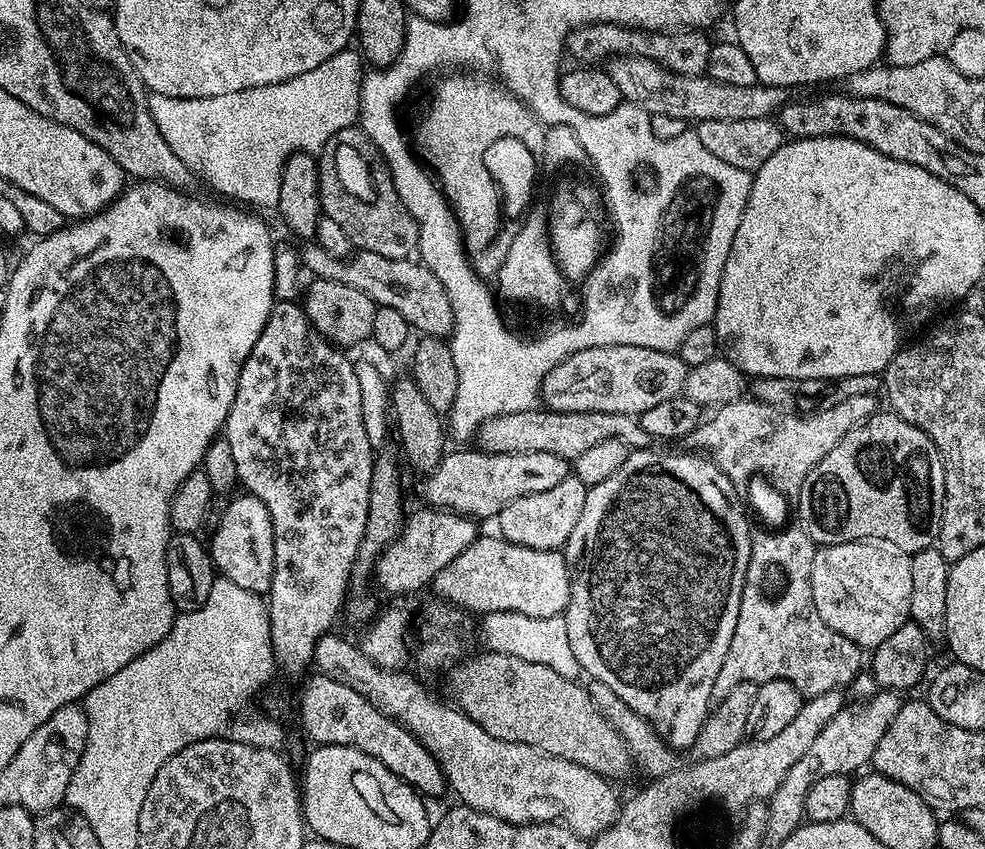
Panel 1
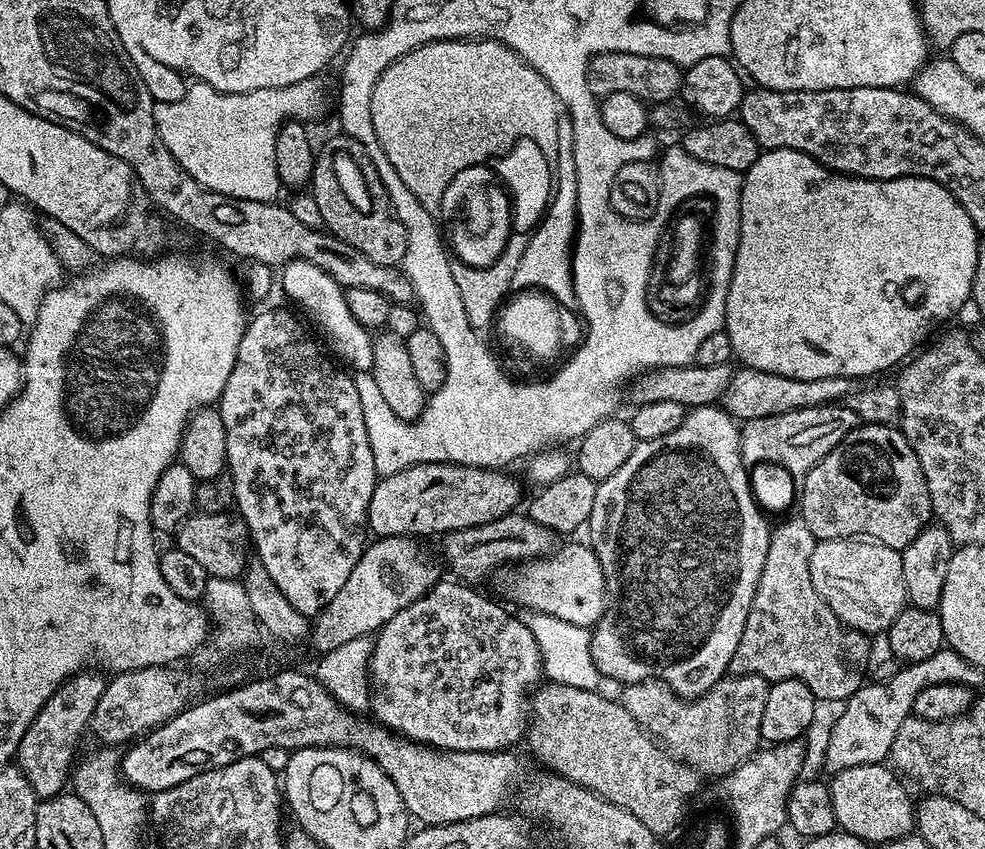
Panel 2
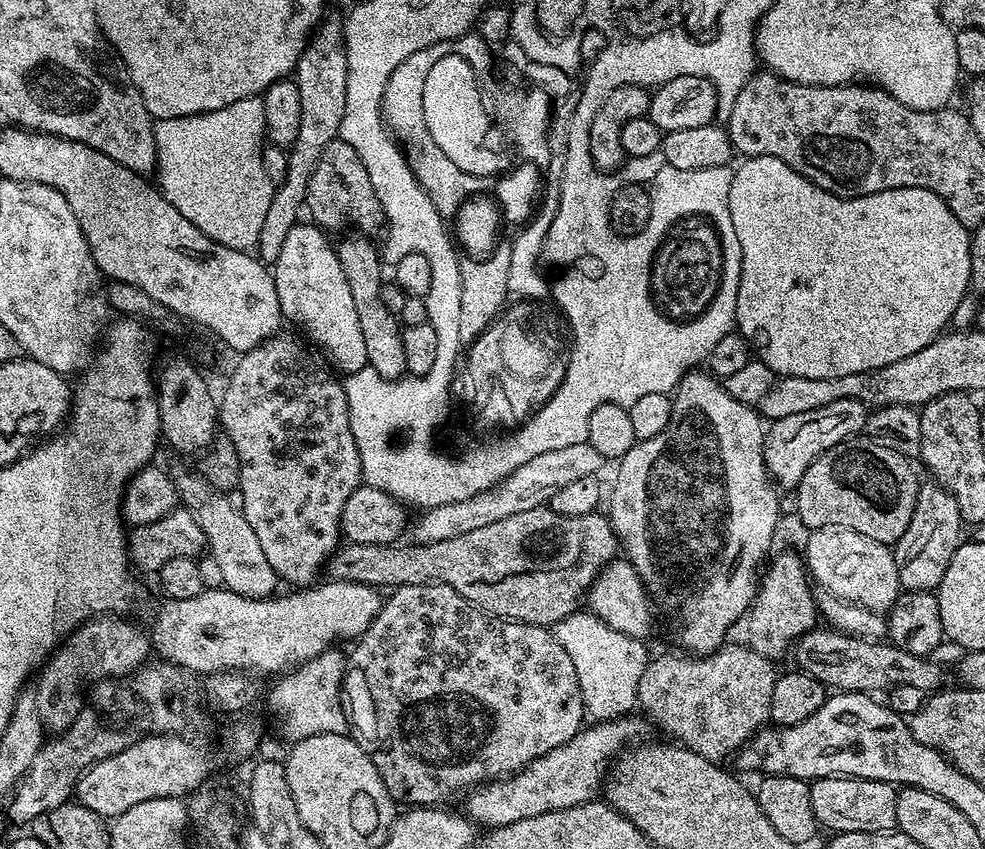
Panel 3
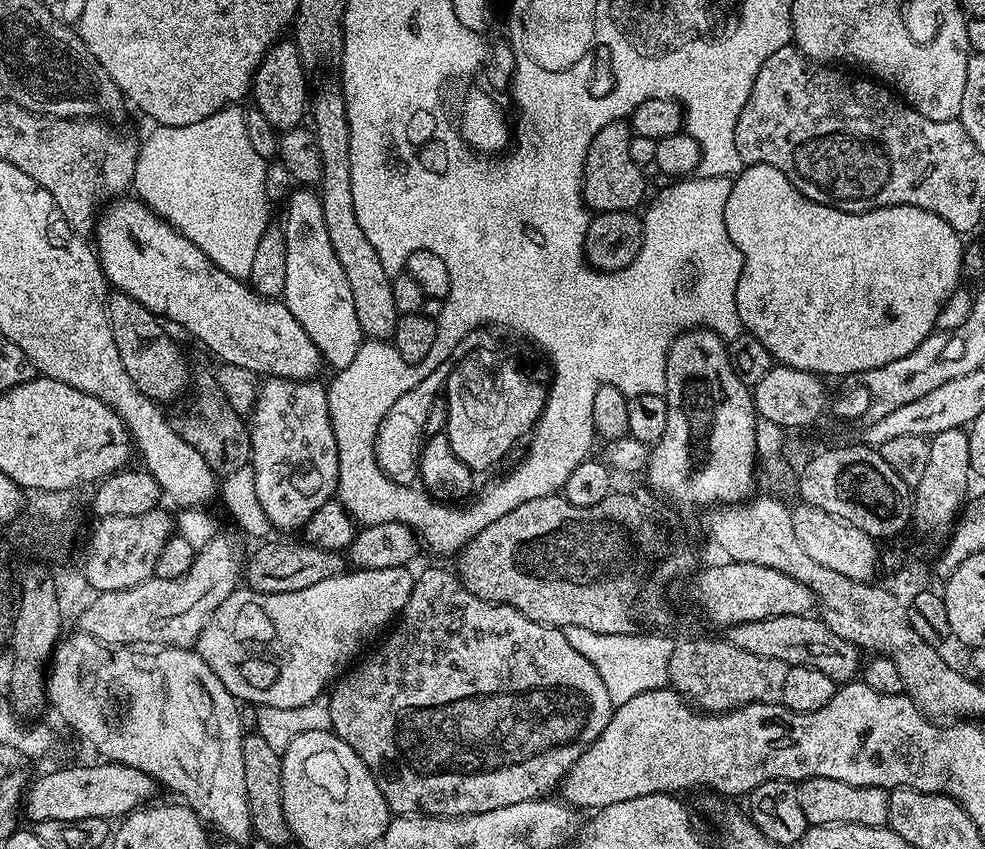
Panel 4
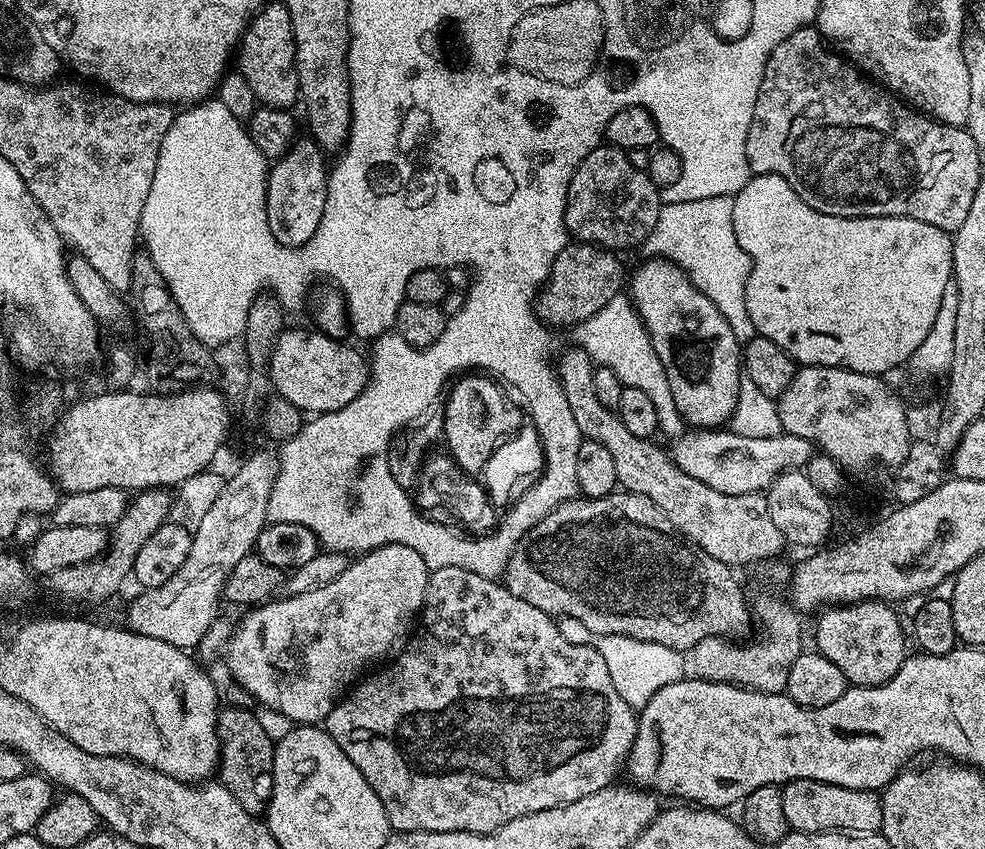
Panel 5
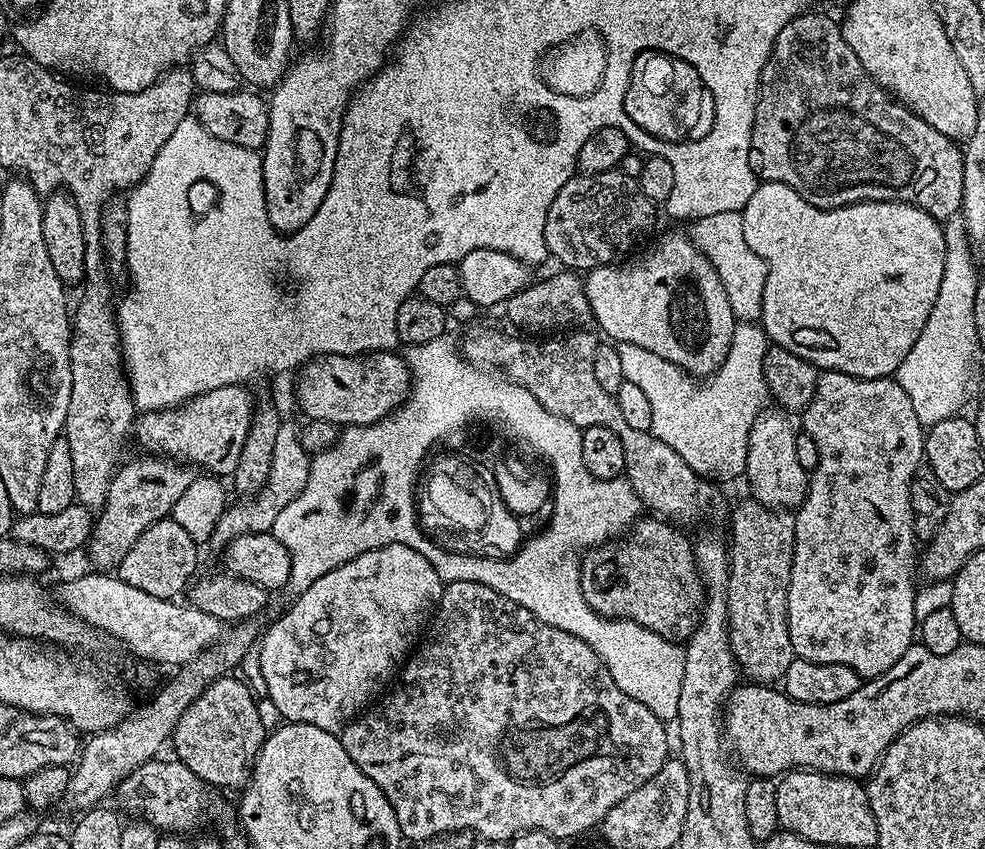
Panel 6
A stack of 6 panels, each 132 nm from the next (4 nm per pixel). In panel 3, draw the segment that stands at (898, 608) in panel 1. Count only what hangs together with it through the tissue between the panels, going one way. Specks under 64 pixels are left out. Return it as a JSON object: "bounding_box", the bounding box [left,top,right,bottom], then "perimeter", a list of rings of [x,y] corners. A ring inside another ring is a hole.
{"bounding_box":[802,526,902,614],"perimeter":[[[838,526],[813,528],[807,535],[808,545],[802,548],[802,555],[811,579],[819,587],[821,584],[827,595],[854,602],[858,606],[866,606],[866,610],[881,614],[892,609],[902,589],[898,578],[896,553],[889,545],[874,542],[874,538],[858,534],[858,530],[846,530]]]}

